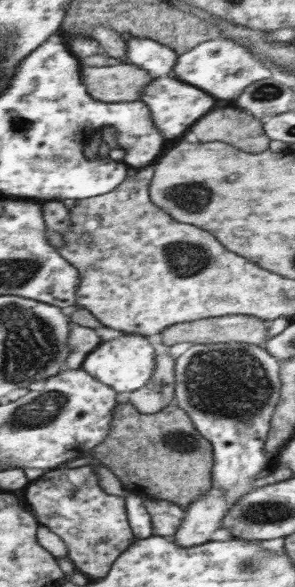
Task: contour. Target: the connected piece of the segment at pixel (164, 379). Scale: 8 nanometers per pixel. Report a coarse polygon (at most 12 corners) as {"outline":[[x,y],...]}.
{"outline":[[157,355],[151,379],[129,392],[140,413],[174,402],[175,359]]}

